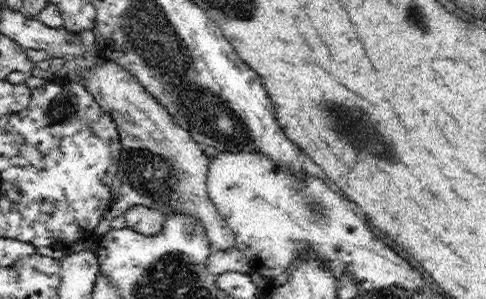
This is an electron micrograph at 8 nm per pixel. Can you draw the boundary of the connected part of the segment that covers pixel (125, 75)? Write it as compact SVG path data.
M102 58L102 64L90 67L82 78L84 80L80 82L87 91L111 114L121 140L117 174L121 177L122 185L113 194L113 203L95 228L96 234L106 234L112 221L125 215L132 206L140 204L154 208L166 217L172 214L192 216L206 229L212 249L229 252L236 248L234 233L220 217L207 192L210 157L205 155L203 147L191 137L188 130L178 126L172 114L168 114L168 110L136 82L136 77L117 62Z

